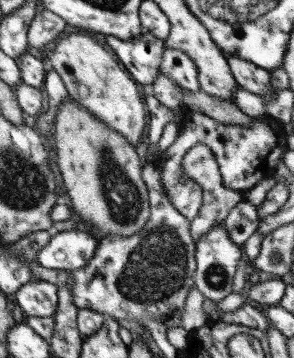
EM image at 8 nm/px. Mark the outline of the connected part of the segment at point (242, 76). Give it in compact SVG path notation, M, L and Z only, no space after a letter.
M227 54L225 59L238 87L257 96L262 96L265 88L271 91L267 70L258 68L252 61L249 62L233 54Z

